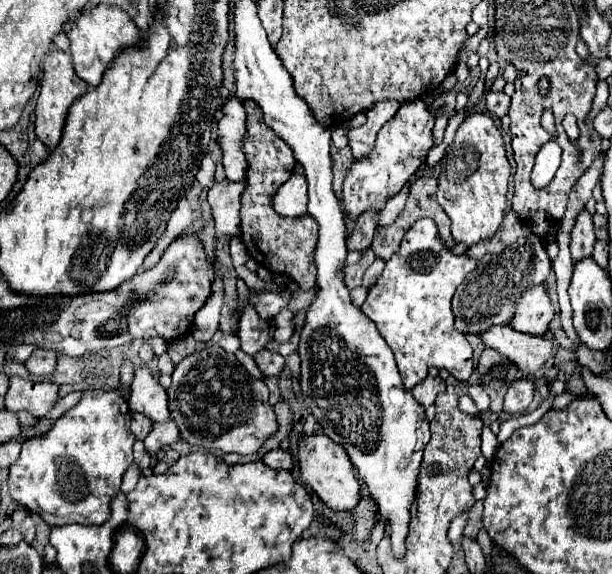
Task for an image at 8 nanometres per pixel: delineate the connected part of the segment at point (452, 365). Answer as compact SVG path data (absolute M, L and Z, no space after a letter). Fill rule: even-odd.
M421 219L405 233L399 251L385 263L383 275L369 289L361 311L375 321L381 337L395 353L395 361L405 389L413 389L427 377L429 367L447 369L457 381L467 381L473 373L471 345L453 327L451 297L461 281L477 265L467 255L453 255L439 241L437 225Z

